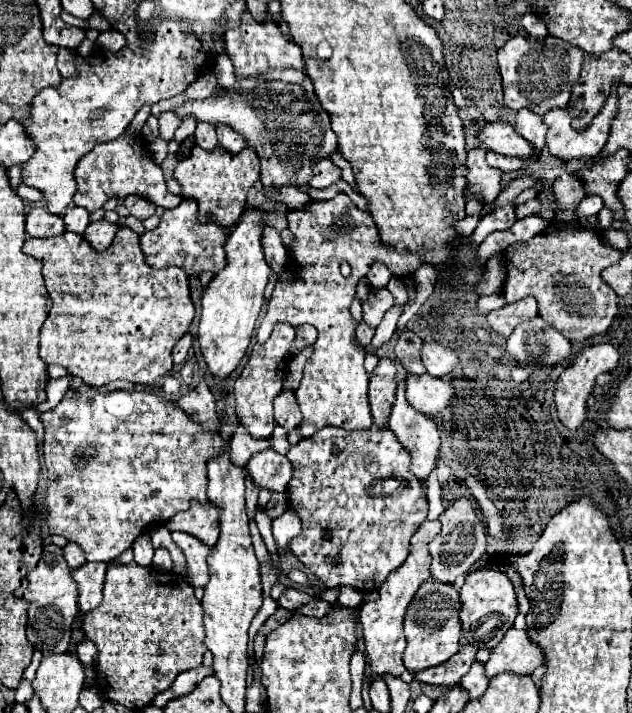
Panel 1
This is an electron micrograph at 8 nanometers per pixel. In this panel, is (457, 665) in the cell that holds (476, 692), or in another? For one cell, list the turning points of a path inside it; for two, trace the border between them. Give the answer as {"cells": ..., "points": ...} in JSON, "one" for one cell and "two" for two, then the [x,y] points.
{"cells":"two","points":[[459,685],[459,681],[461,681],[461,679],[469,672],[469,669],[472,667],[472,664],[475,661]]}

